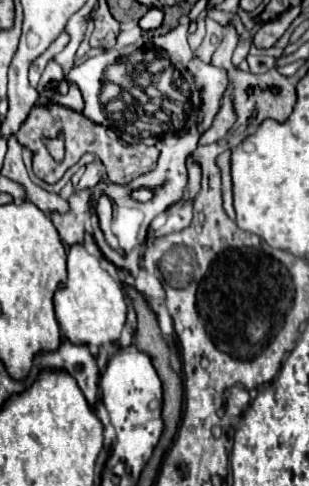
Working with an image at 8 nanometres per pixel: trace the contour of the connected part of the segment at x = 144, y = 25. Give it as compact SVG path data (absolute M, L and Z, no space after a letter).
M149 9L141 19L139 19L139 29L141 31L151 31L151 29L157 29L159 25L161 25L161 21L163 21L163 11L161 9Z

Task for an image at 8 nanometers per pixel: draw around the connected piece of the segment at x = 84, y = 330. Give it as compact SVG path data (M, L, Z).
M73 245L67 255L67 285L55 293L55 315L63 335L71 343L85 343L91 349L117 343L127 315L127 297L117 271L113 267L101 267L83 245Z

